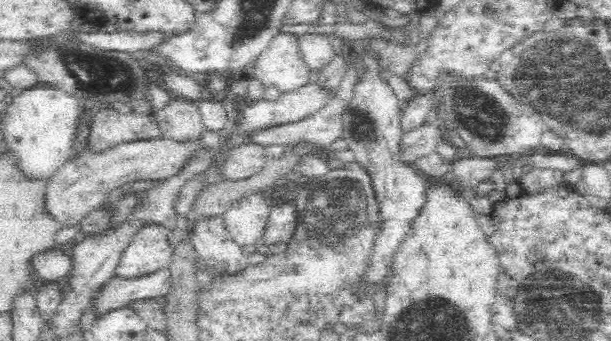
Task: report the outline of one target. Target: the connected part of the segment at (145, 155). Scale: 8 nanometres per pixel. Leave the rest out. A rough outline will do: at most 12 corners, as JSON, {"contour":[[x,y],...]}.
{"contour":[[136,141],[82,153],[46,206],[80,225],[126,183],[176,174],[201,143]]}

